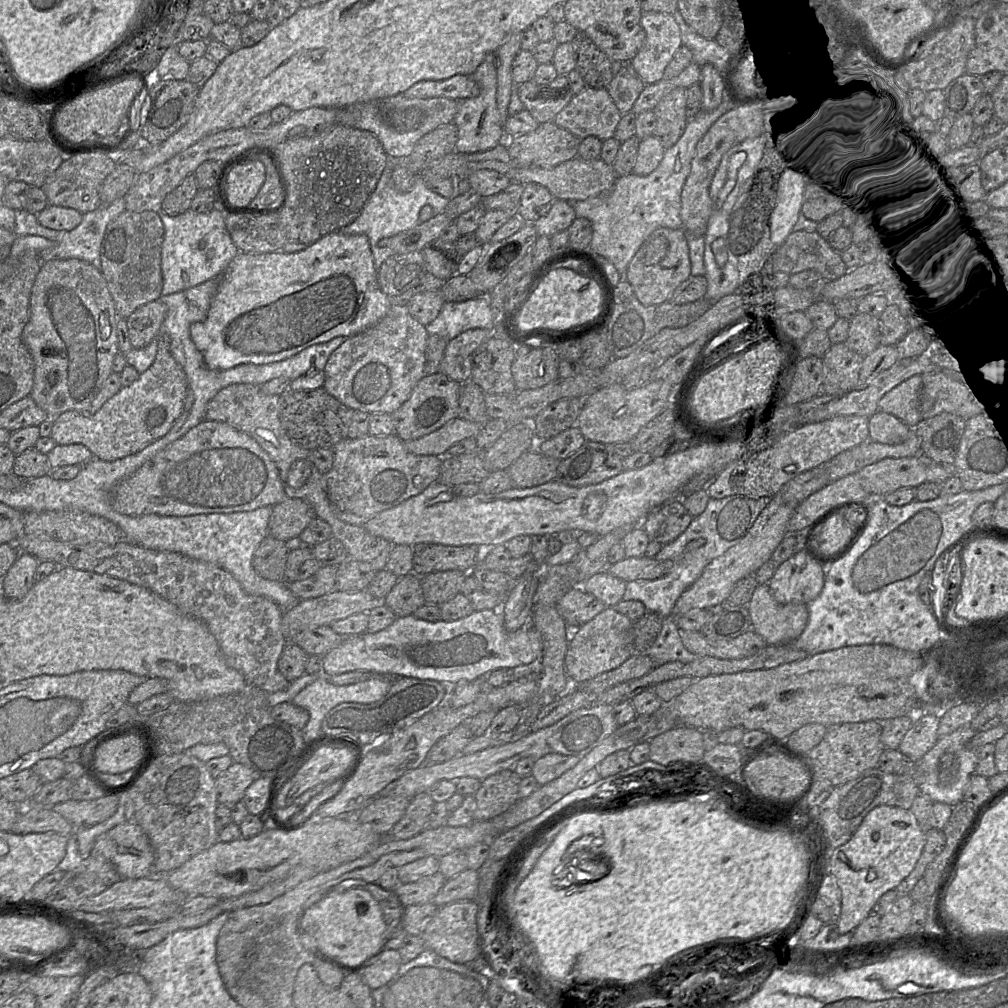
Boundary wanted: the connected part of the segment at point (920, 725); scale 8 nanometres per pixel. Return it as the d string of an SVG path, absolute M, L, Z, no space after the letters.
M917 713L898 749L914 762L918 762L939 739L939 724L940 713Z

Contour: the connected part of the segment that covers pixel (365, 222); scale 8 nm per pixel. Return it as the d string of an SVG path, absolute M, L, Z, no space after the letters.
M388 159L377 186L365 203L360 216L351 224L339 230L346 235L366 235L369 238L370 249L377 272L382 263L393 255L392 250L388 247L379 247L378 243L381 239L393 237L419 225L419 213L425 205L430 205L433 208L434 216L436 216L444 212L450 201L450 199L442 197L427 188L422 178L416 180L410 191L405 193L397 191L393 186L391 174L394 166L400 160L405 159Z

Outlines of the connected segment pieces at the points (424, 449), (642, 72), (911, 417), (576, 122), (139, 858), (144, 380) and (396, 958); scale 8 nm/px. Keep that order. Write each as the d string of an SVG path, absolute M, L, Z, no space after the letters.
M456 417L440 429L404 442L405 449L420 456L446 456L447 450L454 444L468 438L476 437L482 424Z
M643 12L645 42L631 64L646 85L663 79L664 71L683 45L680 27L673 14Z
M932 372L914 375L904 381L880 401L880 411L895 415L906 425L915 427L922 421L922 393L924 378Z
M587 86L554 118L554 122L579 139L595 136L605 141L614 136L622 113L607 88Z
M123 823L99 836L90 855L101 855L116 869L122 879L140 879L153 875L154 850L147 835L135 823Z
M157 335L158 348L154 362L129 386L122 387L94 414L79 411L66 411L52 418L51 438L57 445L81 444L92 454L93 459L115 461L135 454L159 438L172 427L183 410L188 383L183 368L170 352L170 337Z
M382 949L377 959L361 972L361 976L372 990L376 990L388 983L402 964L398 950Z

